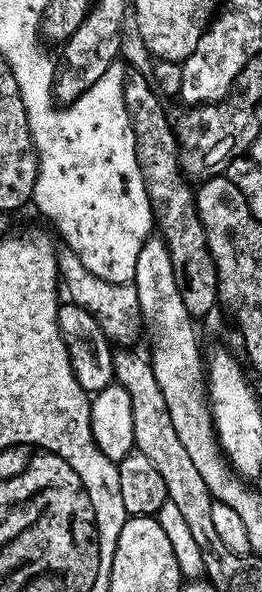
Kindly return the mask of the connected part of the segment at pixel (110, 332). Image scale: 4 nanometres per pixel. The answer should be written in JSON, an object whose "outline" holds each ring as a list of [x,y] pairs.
{"outline":[[[60,245],[60,248],[58,249],[55,248],[54,258],[56,261],[56,270],[58,272],[59,278],[62,280],[63,290],[64,290],[64,287],[66,290],[68,290],[67,298],[71,300],[71,302],[78,304],[79,307],[86,308],[86,310],[89,311],[89,313],[98,320],[98,322],[100,323],[100,328],[103,329],[105,335],[108,337],[109,340],[111,340],[113,344],[116,344],[116,345],[135,344],[132,342],[134,342],[135,339],[139,337],[140,331],[142,335],[142,320],[140,317],[140,306],[138,305],[138,293],[136,292],[135,286],[133,286],[132,283],[111,283],[110,281],[102,281],[102,277],[94,277],[94,273],[90,273],[90,269],[86,269],[86,265],[82,265],[82,261],[78,257],[78,253],[74,253],[73,251],[71,251],[71,249],[67,247],[67,245]]]}

